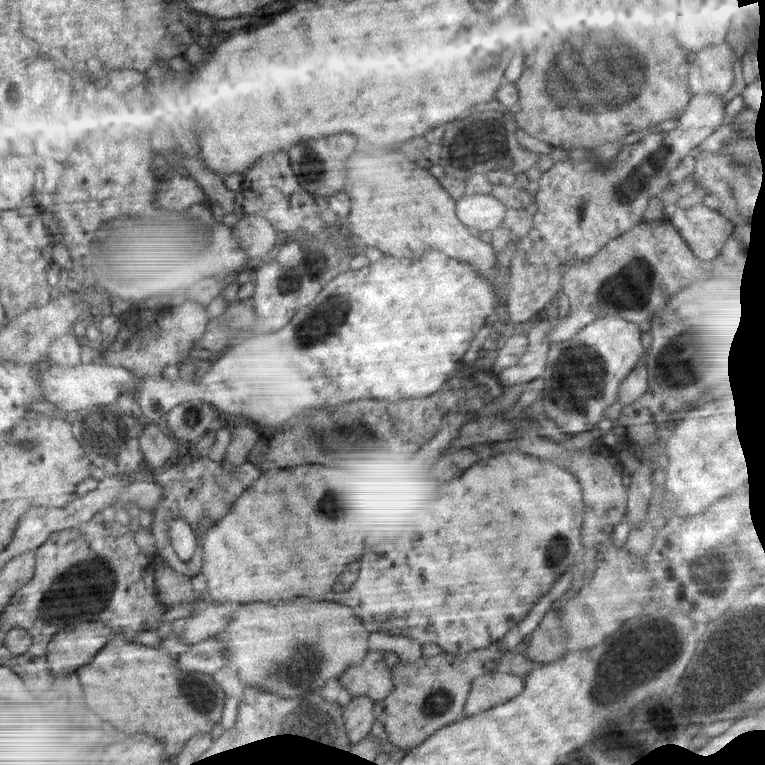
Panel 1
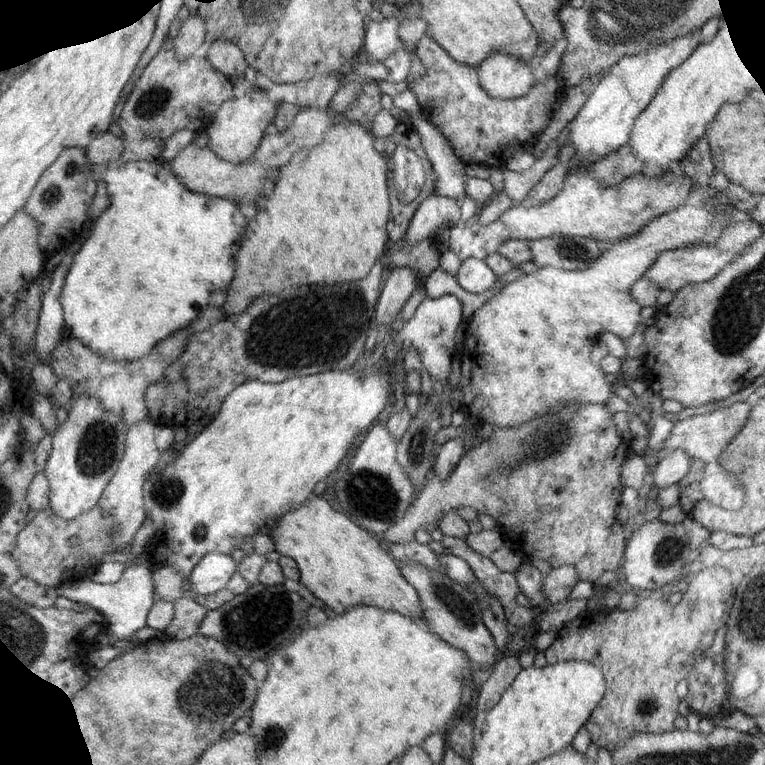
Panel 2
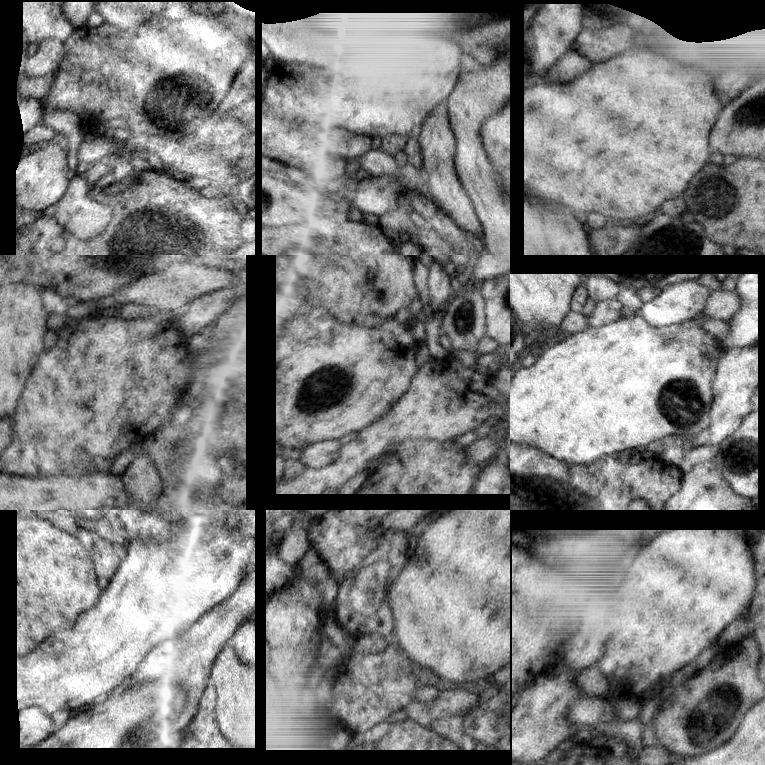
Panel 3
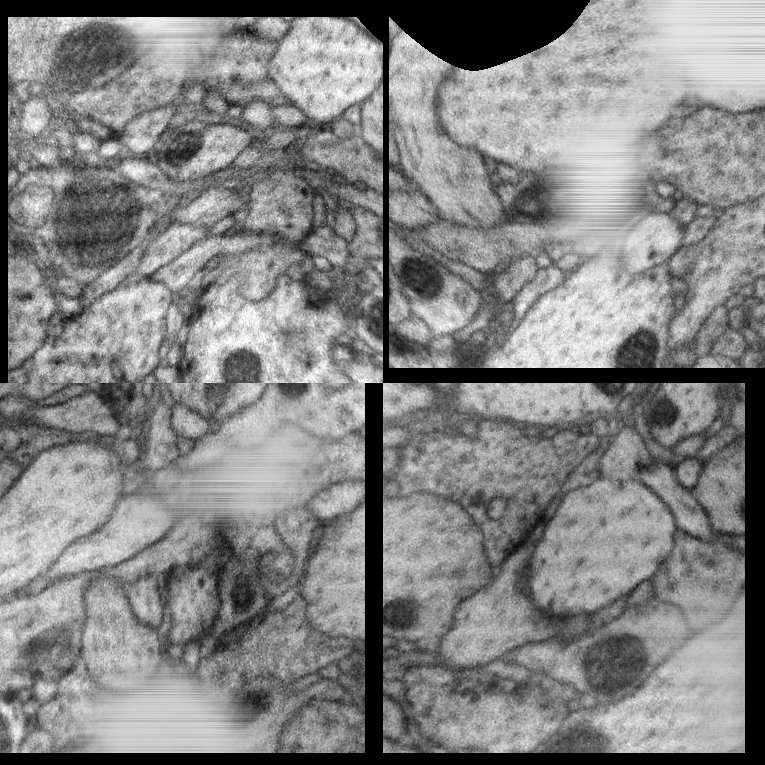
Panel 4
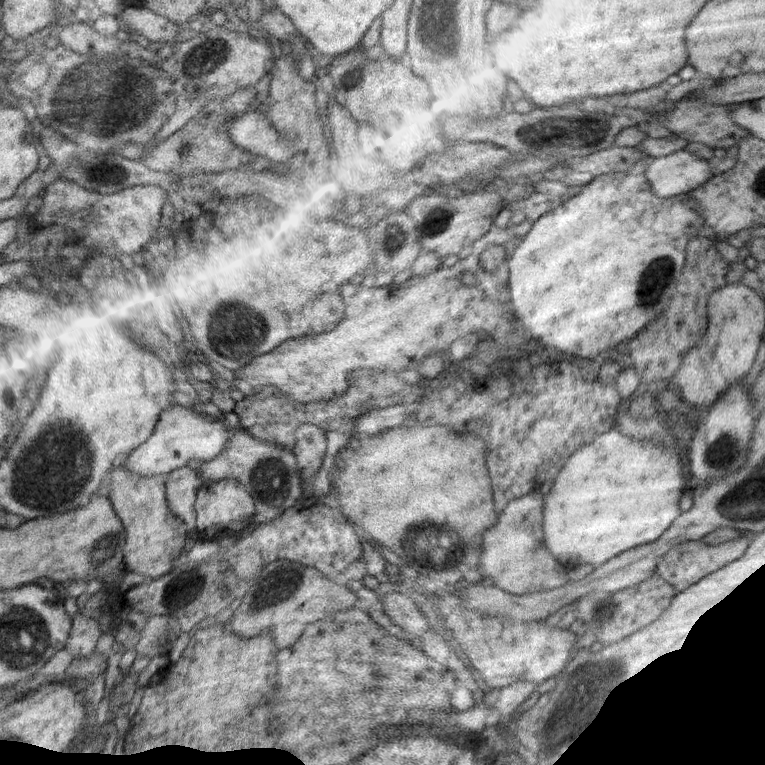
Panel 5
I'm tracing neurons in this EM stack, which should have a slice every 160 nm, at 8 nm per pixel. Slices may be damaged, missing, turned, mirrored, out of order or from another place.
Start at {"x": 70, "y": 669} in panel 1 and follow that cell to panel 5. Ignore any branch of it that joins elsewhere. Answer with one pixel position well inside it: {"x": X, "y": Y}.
{"x": 183, "y": 486}

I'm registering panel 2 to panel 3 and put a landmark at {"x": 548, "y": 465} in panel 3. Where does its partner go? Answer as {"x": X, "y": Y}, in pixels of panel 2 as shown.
{"x": 283, "y": 380}

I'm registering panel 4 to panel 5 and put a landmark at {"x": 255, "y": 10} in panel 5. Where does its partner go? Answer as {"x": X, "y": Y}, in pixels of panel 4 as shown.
{"x": 239, "y": 95}

